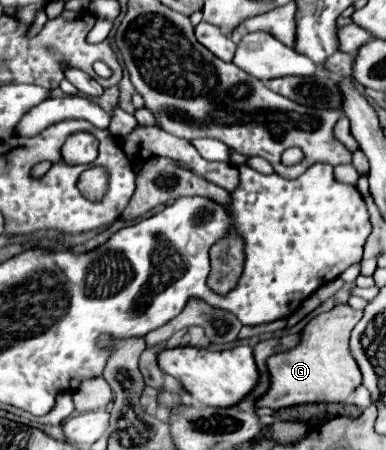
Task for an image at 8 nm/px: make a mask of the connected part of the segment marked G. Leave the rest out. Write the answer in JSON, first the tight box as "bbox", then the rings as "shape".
{"bbox":[258,304,362,410],"shape":[[[342,304],[312,318],[306,324],[302,340],[296,348],[268,358],[272,386],[268,394],[258,400],[258,406],[280,410],[310,402],[348,402],[352,392],[362,384],[360,366],[348,348],[350,332],[360,322],[360,316],[362,310],[354,310],[352,306]]]}

